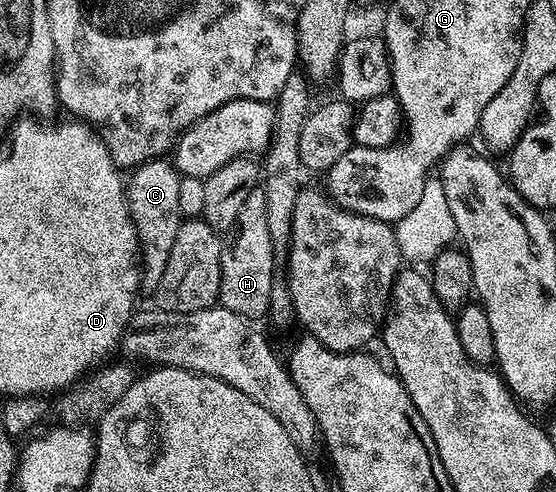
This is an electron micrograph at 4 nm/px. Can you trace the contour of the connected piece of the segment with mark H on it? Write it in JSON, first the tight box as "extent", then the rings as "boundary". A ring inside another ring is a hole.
{"extent":[218,186,278,322],"boundary":[[[258,186],[249,194],[246,202],[242,202],[242,210],[238,210],[236,226],[230,239],[232,241],[223,245],[220,254],[222,278],[218,304],[221,308],[234,310],[234,314],[256,322],[259,316],[264,318],[269,315],[272,284],[278,269],[266,222],[266,194],[263,187]]]}

